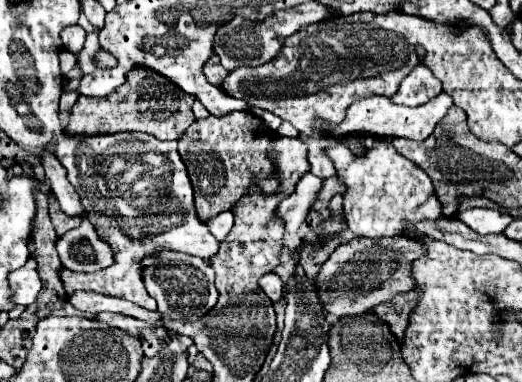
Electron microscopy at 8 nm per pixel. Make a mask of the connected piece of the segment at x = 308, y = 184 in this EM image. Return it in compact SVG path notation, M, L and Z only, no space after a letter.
M309 172L305 174L305 178L301 178L301 182L297 184L297 190L281 202L281 206L277 208L277 214L281 214L281 218L285 220L287 232L297 232L299 226L305 222L311 206L319 196L321 186L323 186L323 178Z

